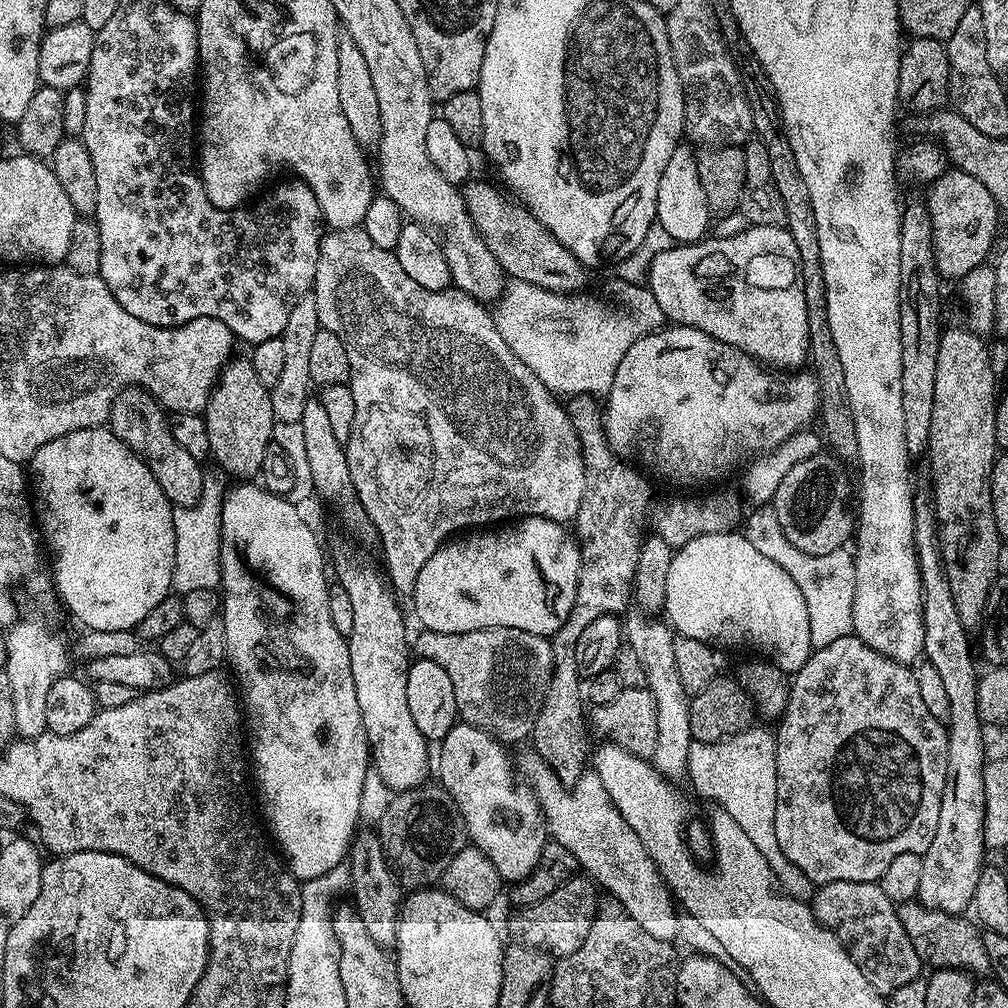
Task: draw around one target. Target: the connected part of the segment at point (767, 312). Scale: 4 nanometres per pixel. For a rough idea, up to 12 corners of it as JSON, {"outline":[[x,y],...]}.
{"outline":[[787,227],[680,242],[646,269],[669,321],[773,370],[809,359]]}

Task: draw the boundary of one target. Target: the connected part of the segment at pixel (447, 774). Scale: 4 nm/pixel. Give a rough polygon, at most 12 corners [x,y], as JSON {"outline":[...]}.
{"outline":[[457,722],[438,783],[501,881],[530,875],[546,843],[535,791],[509,749]]}

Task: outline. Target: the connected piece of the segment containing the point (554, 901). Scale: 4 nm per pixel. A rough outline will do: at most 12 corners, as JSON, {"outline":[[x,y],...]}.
{"outline":[[571,876],[520,915],[527,943],[560,958],[583,949],[598,888]]}

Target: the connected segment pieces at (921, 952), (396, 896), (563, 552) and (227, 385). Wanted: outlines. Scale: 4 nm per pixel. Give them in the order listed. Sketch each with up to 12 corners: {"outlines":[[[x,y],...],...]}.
{"outlines":[[[919,902],[896,913],[921,961],[992,972],[981,929]],[[379,835],[346,857],[351,903],[378,946],[396,947],[402,885]],[[525,516],[441,544],[410,600],[429,632],[555,636],[577,537]],[[229,359],[204,407],[210,456],[252,478],[273,443],[272,393]]]}

